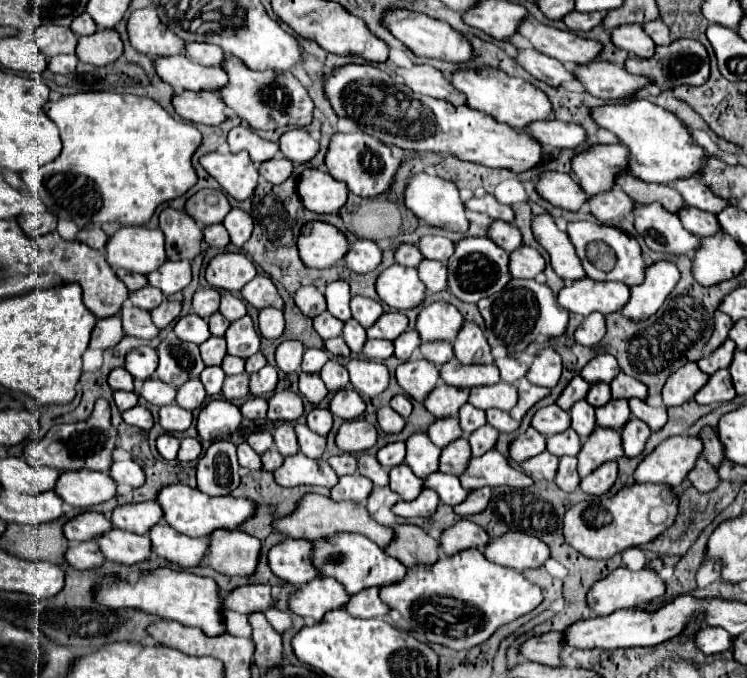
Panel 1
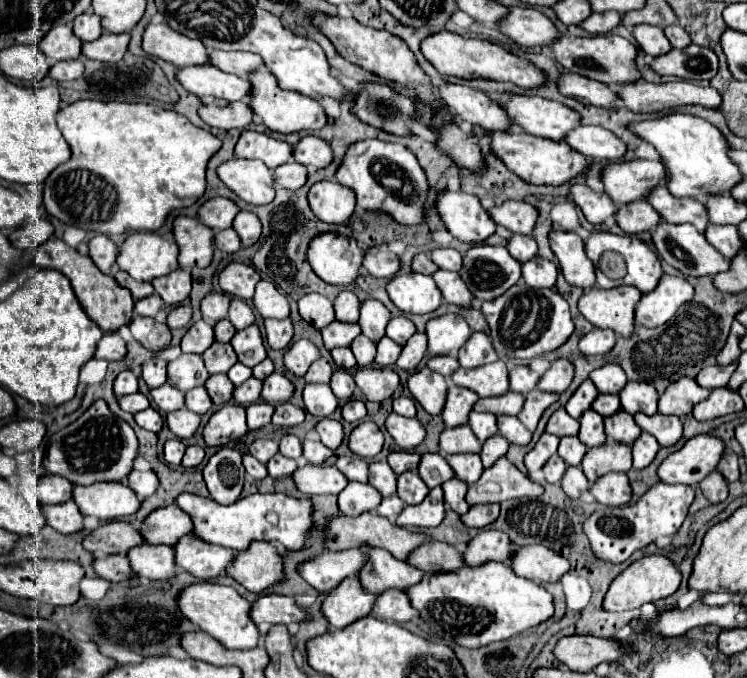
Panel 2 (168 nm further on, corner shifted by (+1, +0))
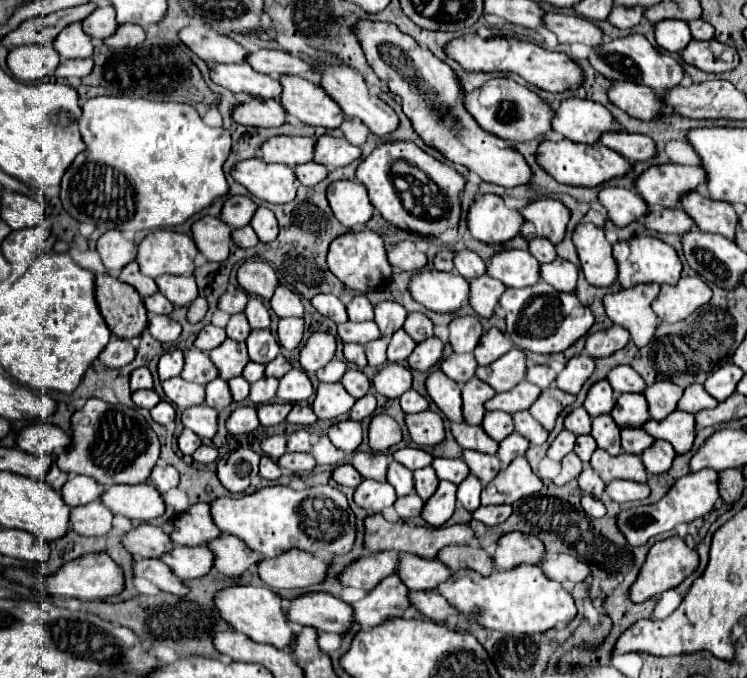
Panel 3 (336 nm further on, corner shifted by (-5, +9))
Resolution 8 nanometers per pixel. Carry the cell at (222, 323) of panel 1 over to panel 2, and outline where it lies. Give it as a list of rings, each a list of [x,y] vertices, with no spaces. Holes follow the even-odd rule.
[[[220,320],[214,326],[214,332],[216,332],[216,342],[230,342],[232,336],[236,334],[236,328],[232,326],[230,320]]]

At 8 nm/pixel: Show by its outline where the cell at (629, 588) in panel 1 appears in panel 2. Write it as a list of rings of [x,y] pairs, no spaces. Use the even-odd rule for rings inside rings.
[[[652,554],[652,556],[644,556],[636,562],[632,562],[612,584],[610,590],[604,598],[604,610],[610,612],[622,612],[622,610],[634,610],[640,608],[644,602],[656,602],[660,598],[668,598],[670,594],[674,594],[680,586],[682,574],[676,568],[676,564],[662,554]]]

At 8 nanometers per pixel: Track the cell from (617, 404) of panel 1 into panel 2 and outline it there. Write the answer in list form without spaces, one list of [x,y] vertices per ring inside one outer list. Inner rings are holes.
[[[620,410],[618,416],[608,416],[608,420],[604,420],[604,426],[608,440],[618,444],[634,444],[636,438],[642,434],[640,428],[636,428],[634,418],[628,416],[628,412],[624,410]]]

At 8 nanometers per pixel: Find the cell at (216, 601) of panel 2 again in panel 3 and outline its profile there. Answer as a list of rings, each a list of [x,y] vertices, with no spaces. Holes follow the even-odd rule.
[[[232,585],[224,587],[216,597],[214,605],[218,607],[218,613],[226,623],[238,631],[248,635],[250,639],[258,643],[270,643],[274,647],[290,647],[294,641],[294,631],[286,625],[284,617],[284,607],[282,607],[282,597],[272,593],[268,587],[254,587],[254,585]]]

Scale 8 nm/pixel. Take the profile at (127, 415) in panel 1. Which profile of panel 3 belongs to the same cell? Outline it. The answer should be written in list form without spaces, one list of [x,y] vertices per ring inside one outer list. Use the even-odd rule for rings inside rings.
[[[160,401],[156,407],[152,407],[152,409],[150,409],[150,415],[152,415],[152,419],[154,419],[156,423],[160,423],[160,425],[168,425],[168,423],[172,423],[174,417],[176,417],[174,407],[172,407],[168,401]]]

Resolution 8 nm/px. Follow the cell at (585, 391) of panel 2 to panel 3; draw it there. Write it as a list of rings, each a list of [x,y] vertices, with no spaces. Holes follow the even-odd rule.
[[[606,379],[602,381],[596,381],[590,389],[588,389],[588,395],[584,399],[584,409],[596,417],[596,415],[602,415],[602,413],[610,413],[612,407],[614,407],[614,391],[610,387],[610,383]]]

